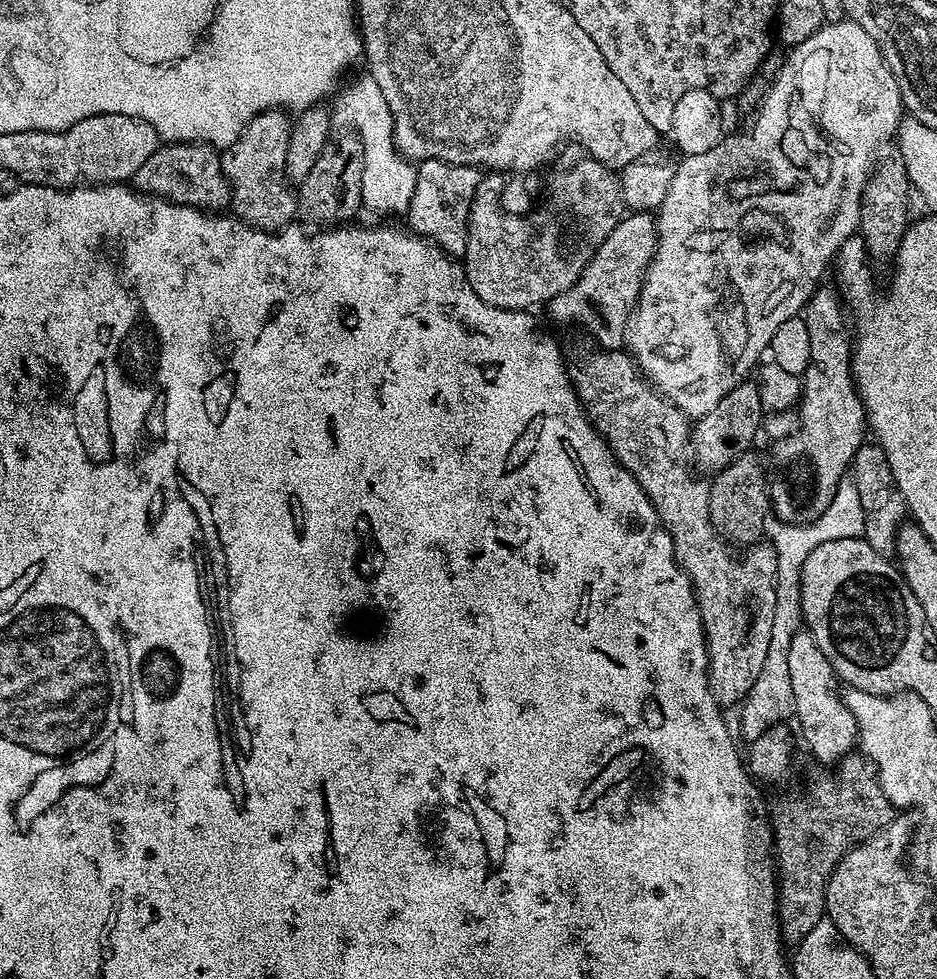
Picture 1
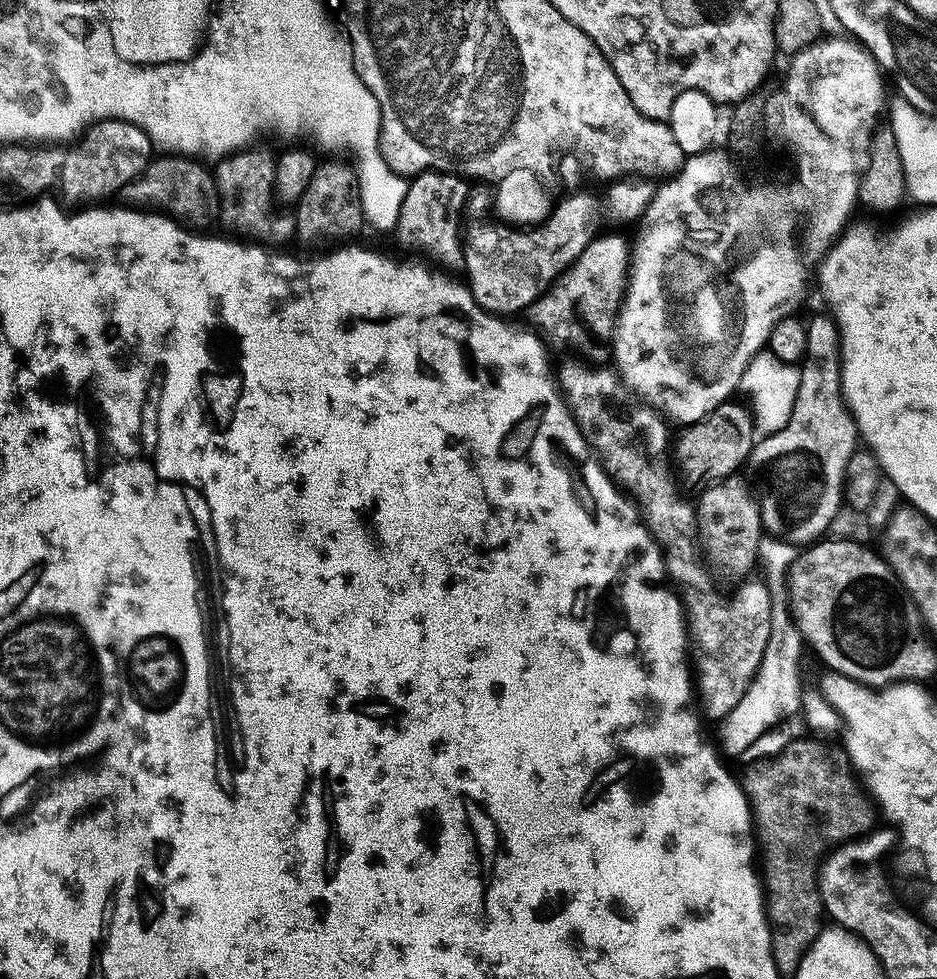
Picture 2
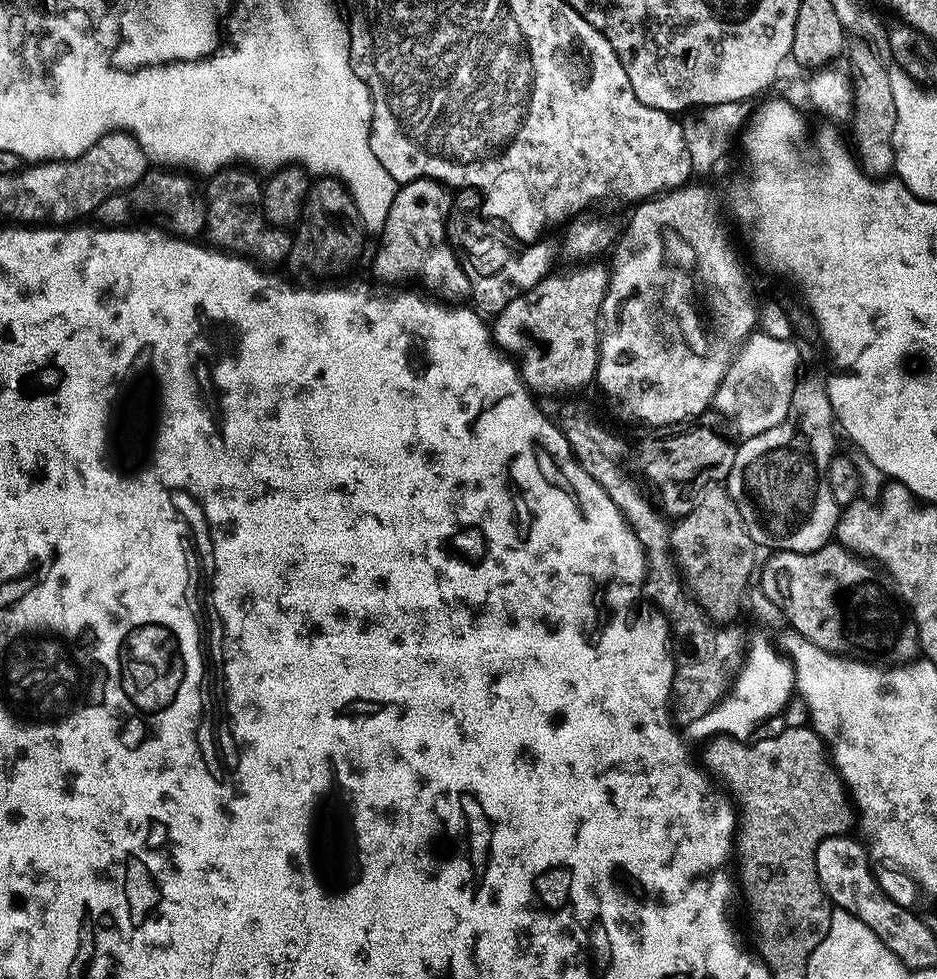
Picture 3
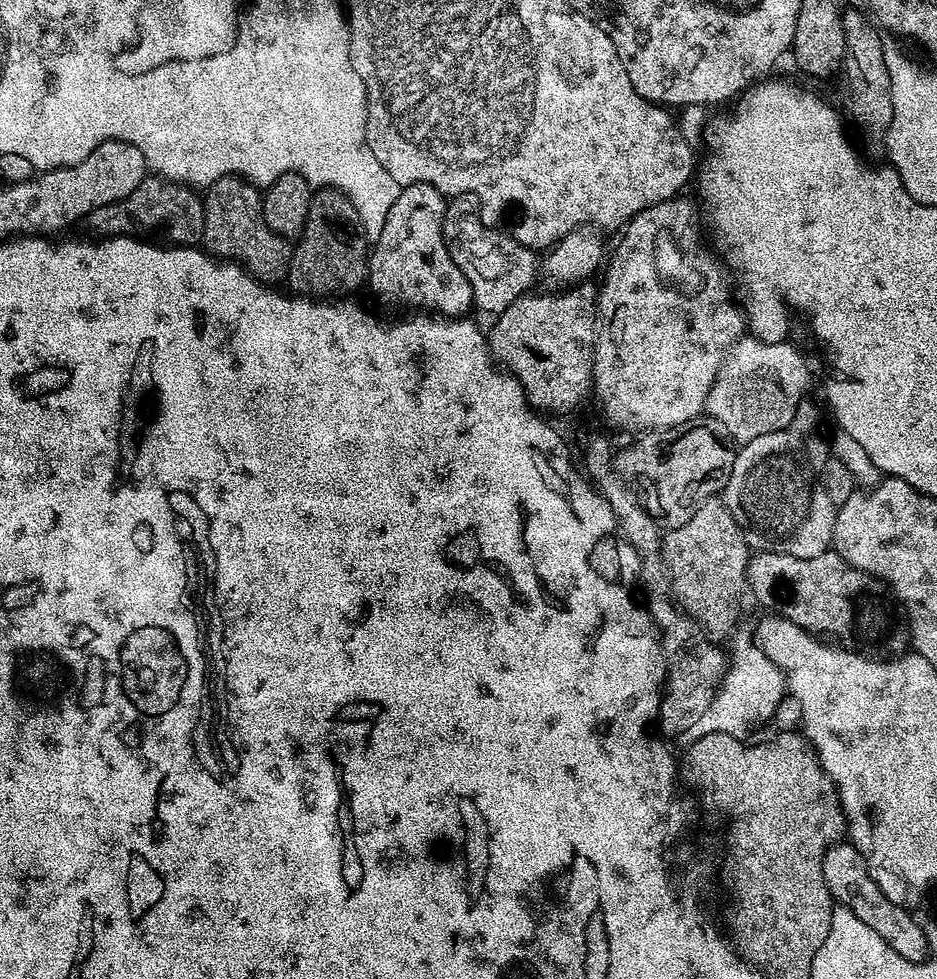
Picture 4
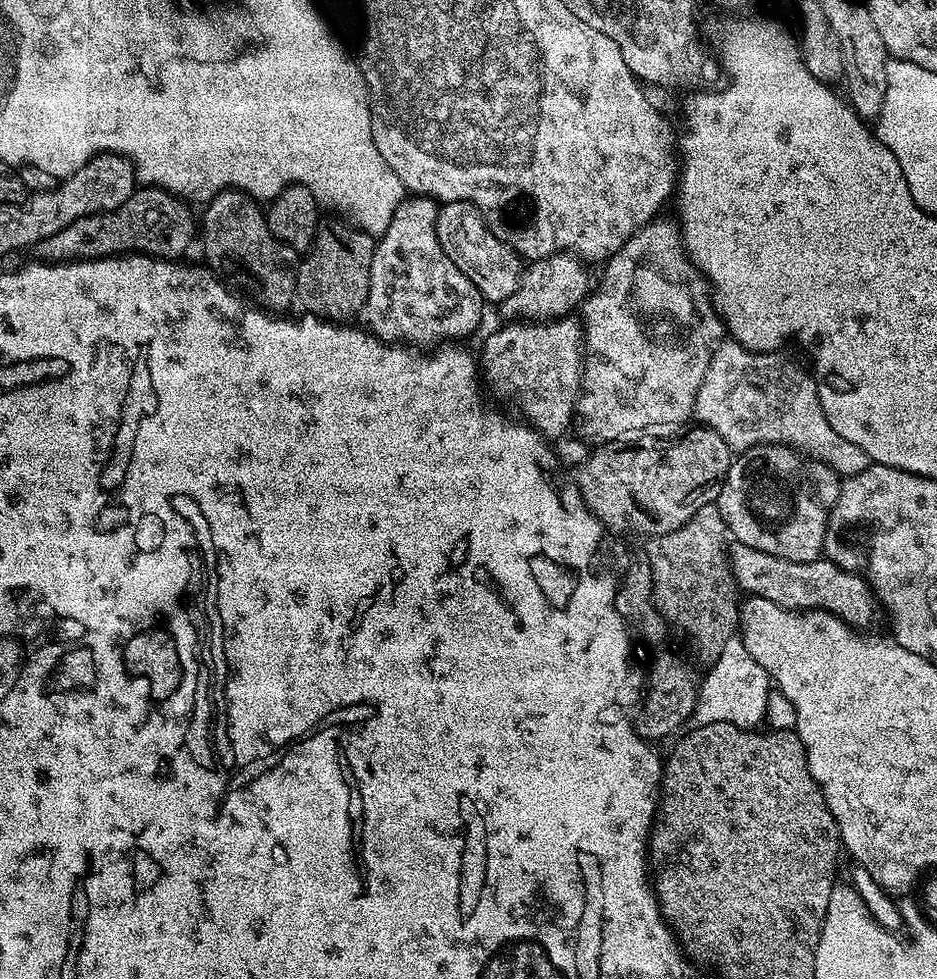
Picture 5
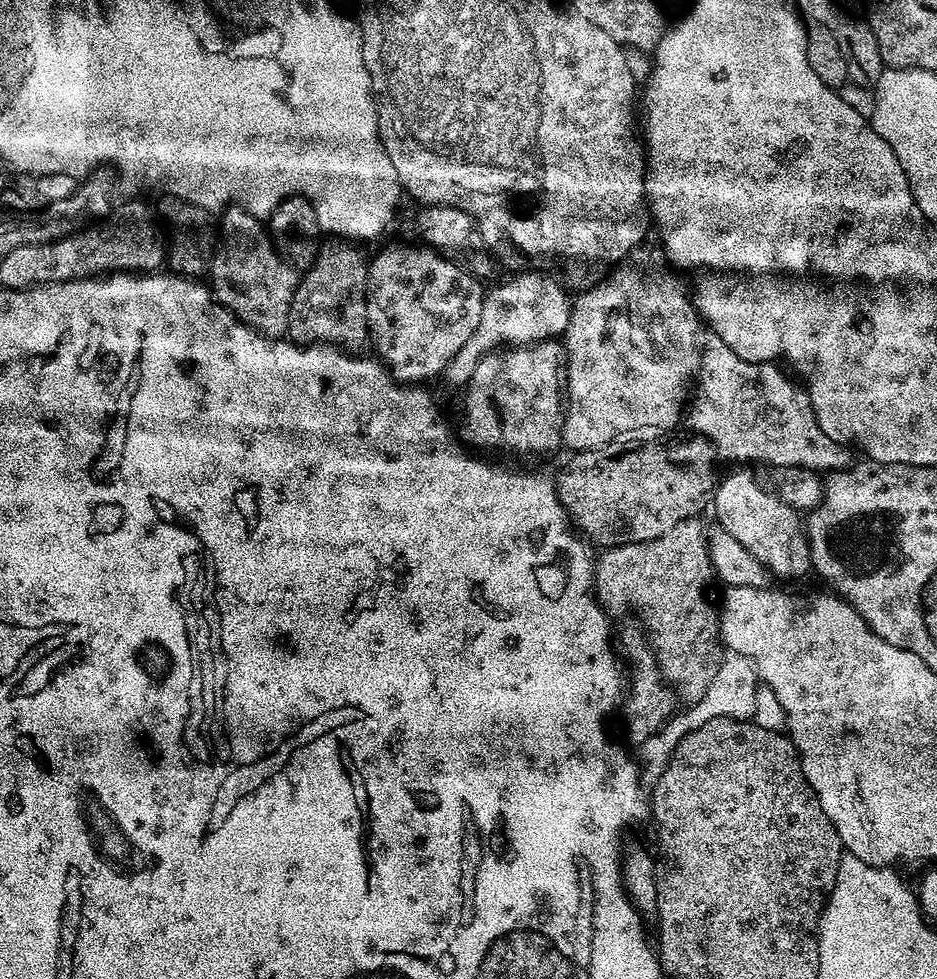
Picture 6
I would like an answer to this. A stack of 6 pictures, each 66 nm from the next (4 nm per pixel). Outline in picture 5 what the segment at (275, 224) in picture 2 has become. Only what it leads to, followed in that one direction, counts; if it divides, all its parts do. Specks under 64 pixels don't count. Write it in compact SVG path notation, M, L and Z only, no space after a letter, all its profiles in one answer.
M236 188L224 189L207 201L205 208L208 209L204 212L204 220L202 216L202 240L204 236L207 267L226 278L227 283L241 293L256 296L255 303L269 313L280 314L285 311L283 308L293 307L298 254L270 234L265 209Z

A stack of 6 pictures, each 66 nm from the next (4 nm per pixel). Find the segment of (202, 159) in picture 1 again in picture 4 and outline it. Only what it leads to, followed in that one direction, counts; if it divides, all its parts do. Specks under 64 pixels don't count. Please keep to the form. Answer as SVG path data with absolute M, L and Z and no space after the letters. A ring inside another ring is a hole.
M149 175L126 198L110 206L98 206L86 218L93 237L152 237L168 246L196 246L203 241L206 214L201 193L187 184L176 184L163 176ZM149 232L149 234L147 233ZM152 235L152 236L151 236Z

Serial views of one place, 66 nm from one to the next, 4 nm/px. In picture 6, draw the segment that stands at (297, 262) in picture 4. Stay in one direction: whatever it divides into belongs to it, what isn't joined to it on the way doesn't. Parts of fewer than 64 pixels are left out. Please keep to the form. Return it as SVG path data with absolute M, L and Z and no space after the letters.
M348 242L321 247L316 260L300 276L286 333L293 344L335 344L345 350L360 350L369 343L366 298L370 260L356 248Z

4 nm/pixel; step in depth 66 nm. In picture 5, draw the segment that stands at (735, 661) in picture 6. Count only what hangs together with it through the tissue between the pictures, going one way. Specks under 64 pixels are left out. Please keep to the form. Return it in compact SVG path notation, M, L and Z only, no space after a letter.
M733 638L726 642L726 650L718 654L716 661L698 684L696 708L692 711L691 723L697 728L726 722L749 730L757 727L766 714L766 698L770 691L770 677L758 662L754 662L750 650L746 650L743 639Z

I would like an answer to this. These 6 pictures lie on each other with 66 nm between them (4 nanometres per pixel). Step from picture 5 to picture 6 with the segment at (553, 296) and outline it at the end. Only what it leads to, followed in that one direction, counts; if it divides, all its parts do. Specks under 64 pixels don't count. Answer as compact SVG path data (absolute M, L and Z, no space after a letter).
M524 272L514 277L509 284L489 287L482 302L482 322L478 322L478 327L462 345L462 350L450 358L442 373L443 379L459 386L467 385L480 359L501 346L539 344L542 340L563 337L572 317L572 302L573 297L568 296L567 290L544 272Z

